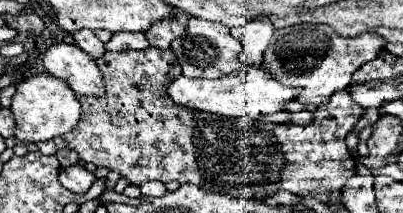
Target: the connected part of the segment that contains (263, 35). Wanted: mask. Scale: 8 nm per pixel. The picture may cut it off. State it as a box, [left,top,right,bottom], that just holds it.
[232,17,274,65]

